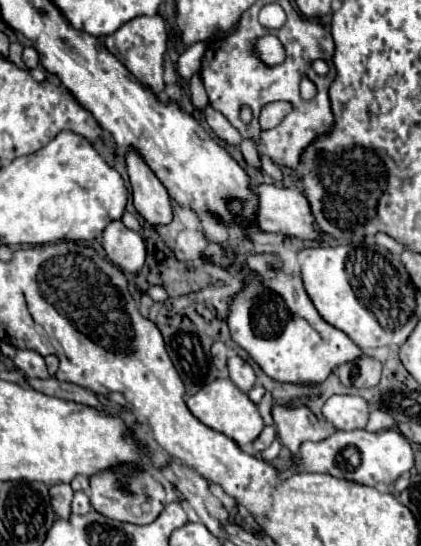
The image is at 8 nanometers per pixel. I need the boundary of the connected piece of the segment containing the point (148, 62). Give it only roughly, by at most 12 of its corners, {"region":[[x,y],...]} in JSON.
{"region":[[138,16],[106,48],[156,96],[164,92],[162,16]]}

